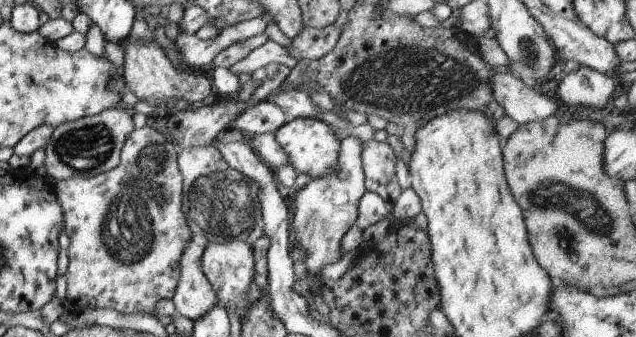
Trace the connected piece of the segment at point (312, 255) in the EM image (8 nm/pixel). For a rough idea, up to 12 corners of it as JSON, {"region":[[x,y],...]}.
{"region":[[355,136],[295,192],[289,238],[306,276],[339,262],[366,190]]}

